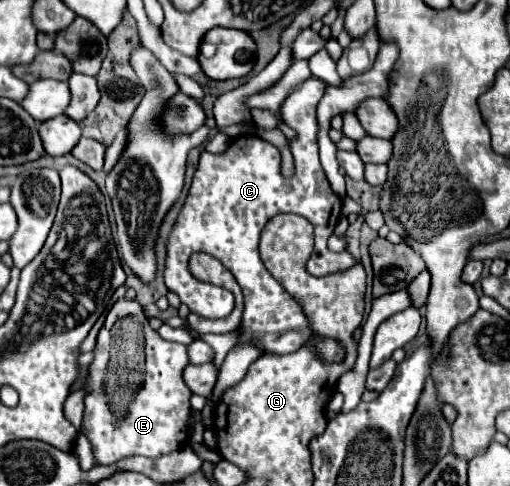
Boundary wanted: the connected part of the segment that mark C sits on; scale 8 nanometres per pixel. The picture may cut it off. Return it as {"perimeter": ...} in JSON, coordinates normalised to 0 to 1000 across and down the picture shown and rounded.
{"perimeter":[[[602,163],[590,179],[582,179],[582,187],[575,187],[575,195],[567,195],[567,204],[559,204],[551,220],[555,253],[575,261],[586,278],[578,290],[571,290],[578,344],[571,364],[551,360],[551,315],[543,302],[500,278],[461,282],[449,307],[429,319],[398,311],[367,414],[331,488],[324,537],[327,595],[347,603],[355,623],[363,623],[375,644],[398,652],[429,648],[429,595],[382,574],[367,553],[371,525],[382,516],[425,529],[461,566],[480,611],[476,656],[469,669],[473,689],[465,710],[496,706],[512,718],[512,726],[567,730],[614,698],[606,656],[590,628],[555,595],[547,578],[535,574],[508,529],[508,484],[527,451],[547,438],[582,438],[614,459],[616,510],[602,537],[602,558],[618,570],[680,558],[704,541],[688,521],[653,521],[641,508],[641,492],[665,455],[673,409],[649,389],[625,335],[618,224],[633,191],[633,167]]]}

